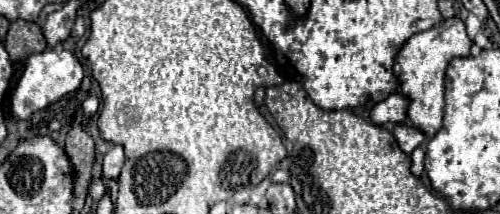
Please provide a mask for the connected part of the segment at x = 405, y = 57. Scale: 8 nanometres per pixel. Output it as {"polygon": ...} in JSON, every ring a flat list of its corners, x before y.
{"polygon":[[453,16,439,26,433,26,425,32,411,36,399,50,395,66,393,66,393,76,399,84,397,92,409,100,407,116,413,122,413,128,423,132,425,136,433,136,441,128,443,106,445,106,445,100,443,100,445,68,447,68,449,60,455,58,457,54,467,56,469,48,471,48,471,40,465,34,465,24,463,24,463,20]]}

